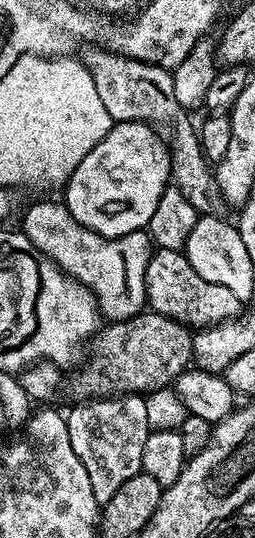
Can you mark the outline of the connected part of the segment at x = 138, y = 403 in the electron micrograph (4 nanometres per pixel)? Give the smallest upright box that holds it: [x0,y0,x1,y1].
[65,395,151,507]

